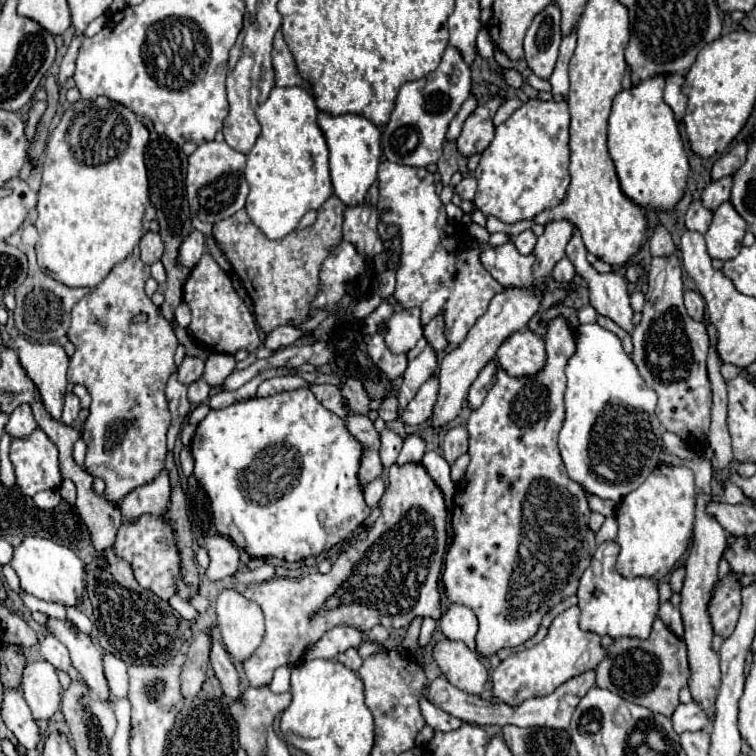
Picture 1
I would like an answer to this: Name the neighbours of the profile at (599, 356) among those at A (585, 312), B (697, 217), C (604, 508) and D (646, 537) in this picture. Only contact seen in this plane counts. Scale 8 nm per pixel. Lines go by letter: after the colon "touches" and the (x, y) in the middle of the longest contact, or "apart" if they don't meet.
A: touches (588, 323)
B: apart
C: touches (603, 498)
D: touches (640, 483)

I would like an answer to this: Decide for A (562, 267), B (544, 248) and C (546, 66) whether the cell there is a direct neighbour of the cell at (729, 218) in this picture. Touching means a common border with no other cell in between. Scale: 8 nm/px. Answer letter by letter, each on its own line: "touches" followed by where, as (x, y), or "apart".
A: apart
B: apart
C: apart

